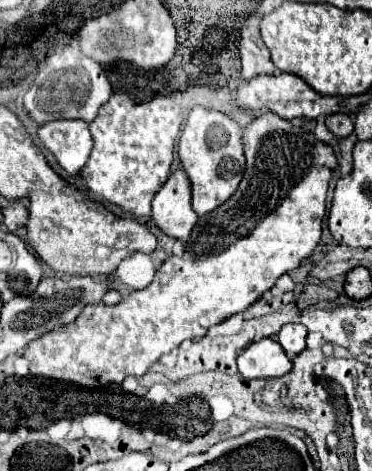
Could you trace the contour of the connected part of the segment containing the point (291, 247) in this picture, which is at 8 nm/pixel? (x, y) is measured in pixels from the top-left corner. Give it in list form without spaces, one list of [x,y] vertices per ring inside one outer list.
[[[262,113],[244,129],[244,153],[246,173],[238,191],[224,205],[198,219],[184,257],[166,259],[146,289],[130,293],[118,305],[88,305],[68,329],[56,329],[56,333],[32,341],[22,353],[30,361],[32,375],[82,387],[102,387],[106,383],[122,383],[126,375],[144,375],[152,363],[170,353],[184,339],[202,337],[208,327],[234,313],[242,313],[264,291],[272,289],[280,275],[296,269],[302,259],[312,255],[320,243],[326,191],[334,167],[338,165],[332,147],[318,141],[312,133],[294,127],[290,121],[276,117],[276,113]]]

